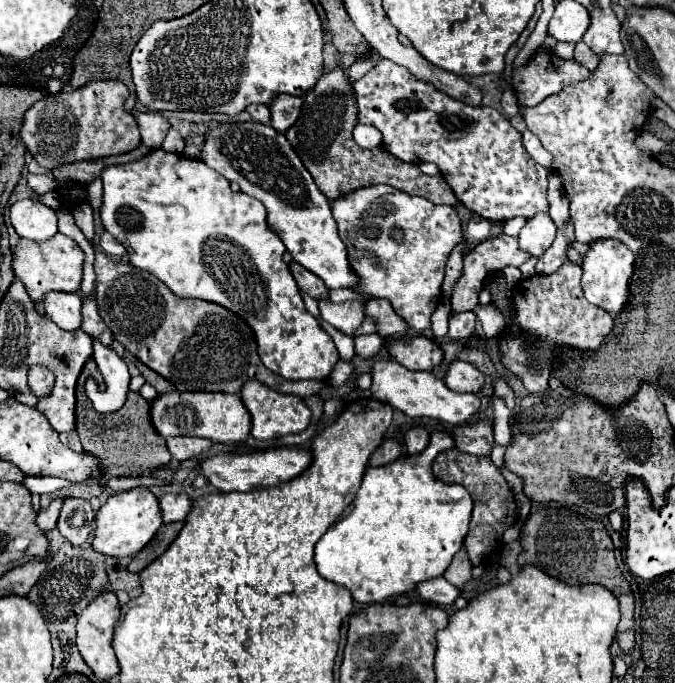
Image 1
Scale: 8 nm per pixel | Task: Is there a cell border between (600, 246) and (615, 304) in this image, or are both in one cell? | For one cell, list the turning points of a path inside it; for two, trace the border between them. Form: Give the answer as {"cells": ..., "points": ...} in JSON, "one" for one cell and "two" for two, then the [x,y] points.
{"cells":"one","points":[[621,285]]}

